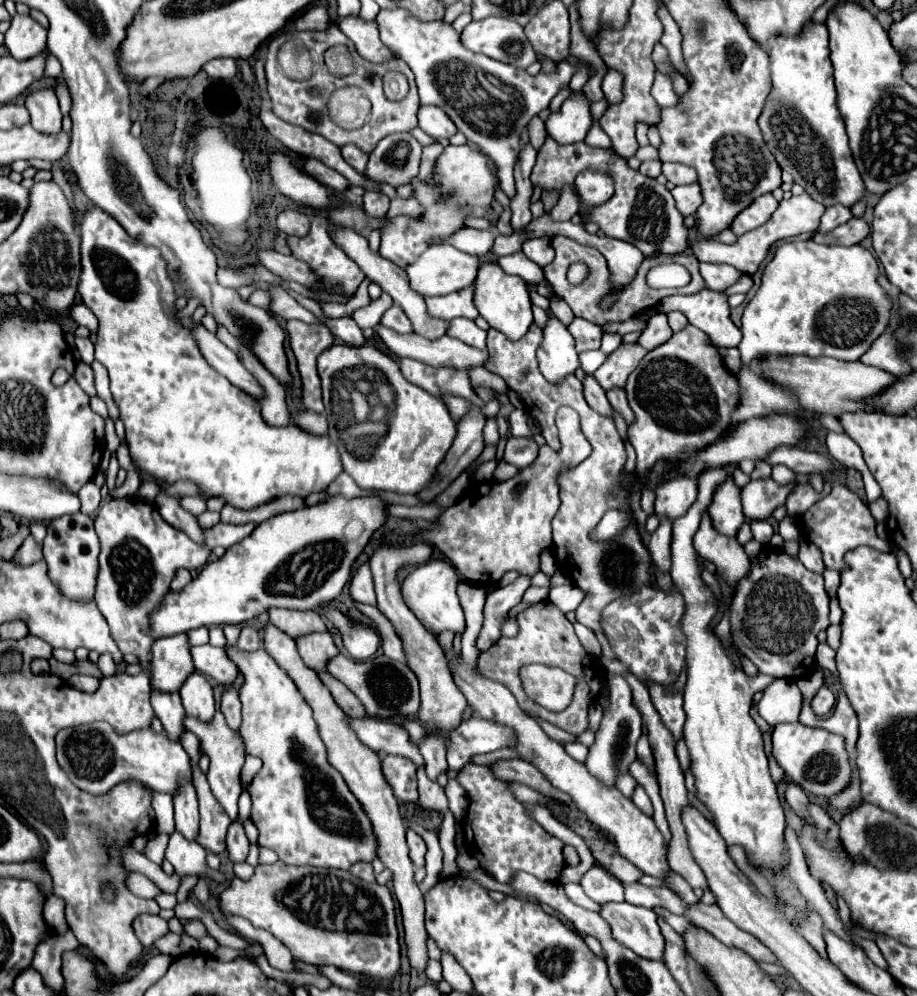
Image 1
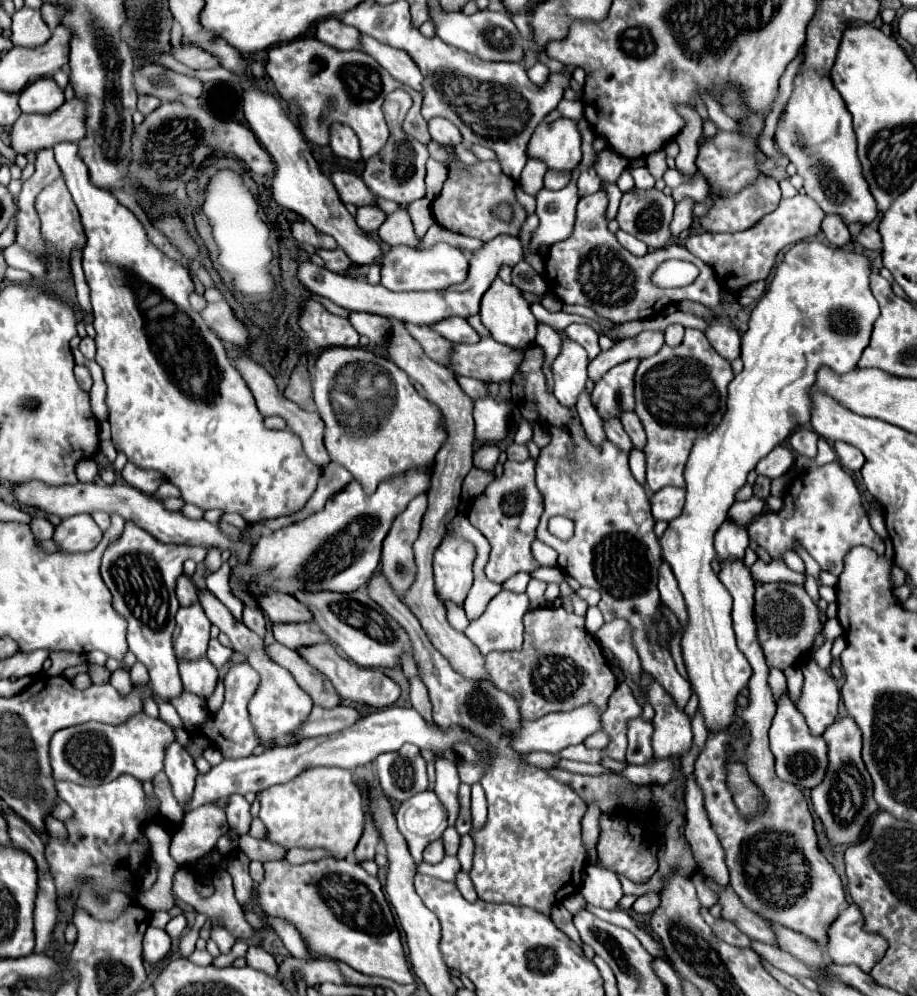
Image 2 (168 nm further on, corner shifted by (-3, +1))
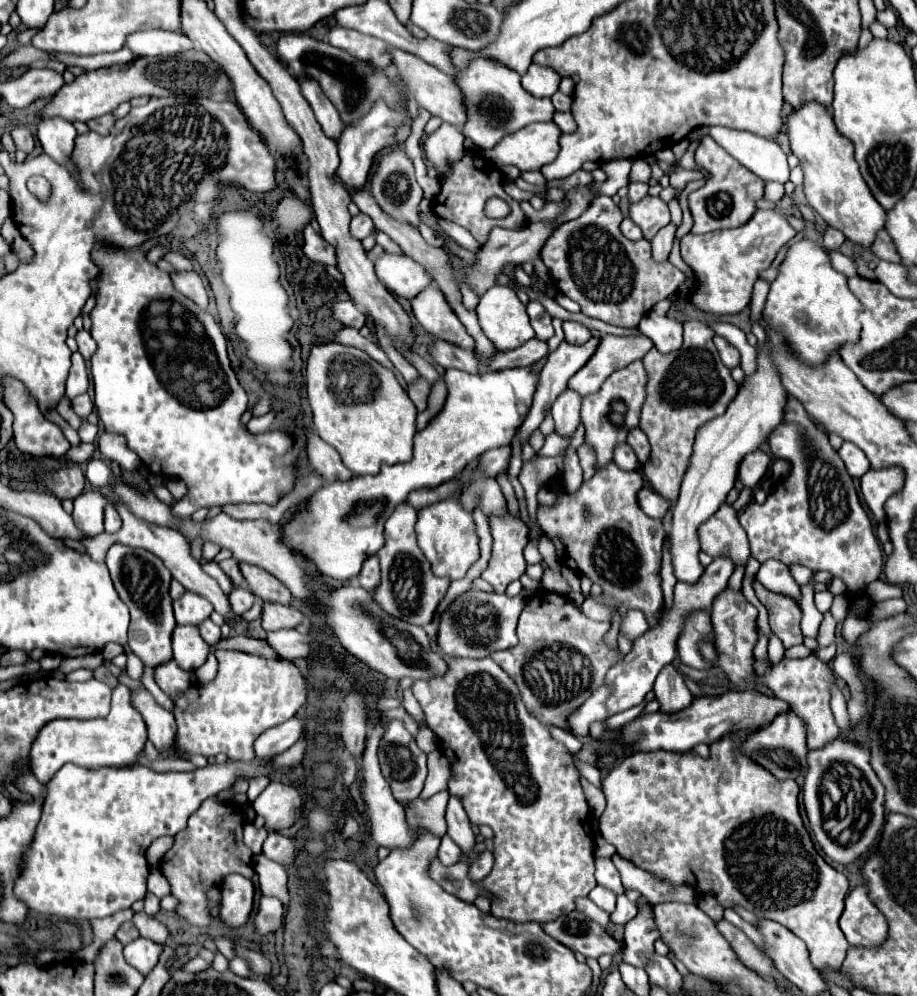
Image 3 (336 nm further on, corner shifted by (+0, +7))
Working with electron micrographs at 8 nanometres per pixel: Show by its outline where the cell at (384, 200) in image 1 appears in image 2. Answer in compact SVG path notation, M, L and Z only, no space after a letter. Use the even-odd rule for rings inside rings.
M369 206L357 208L357 216L355 216L357 226L359 226L363 232L367 232L367 234L377 232L379 226L385 222L385 218L387 218L385 212L381 212L379 208L369 208Z

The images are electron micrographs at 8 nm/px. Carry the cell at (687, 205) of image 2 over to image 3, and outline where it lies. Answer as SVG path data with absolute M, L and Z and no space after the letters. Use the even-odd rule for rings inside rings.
M668 224L668 226L664 226L664 228L652 238L652 250L654 250L654 258L656 258L656 260L668 258L670 250L672 250L674 234L676 234L676 224Z

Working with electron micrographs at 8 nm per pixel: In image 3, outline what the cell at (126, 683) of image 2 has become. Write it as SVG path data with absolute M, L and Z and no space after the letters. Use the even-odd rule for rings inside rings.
M118 684L112 690L112 710L106 718L52 720L40 730L36 742L32 744L30 754L32 772L42 784L48 784L52 776L68 762L88 770L98 770L102 766L116 766L116 768L134 766L140 760L140 752L144 750L146 740L148 740L146 722L132 704L132 690L124 684Z

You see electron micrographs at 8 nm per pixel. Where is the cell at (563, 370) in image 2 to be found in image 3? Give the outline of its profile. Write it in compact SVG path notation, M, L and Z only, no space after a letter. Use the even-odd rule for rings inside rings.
M566 388L552 404L552 416L556 422L556 432L560 436L572 436L576 426L580 424L580 394L576 390Z

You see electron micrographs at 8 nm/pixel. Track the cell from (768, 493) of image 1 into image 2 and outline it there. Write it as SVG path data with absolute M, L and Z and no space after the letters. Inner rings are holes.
M749 498L745 502L735 502L731 508L729 508L729 514L727 518L733 520L735 524L739 526L747 526L753 522L755 516L759 516L765 508L765 500L759 500L759 498Z

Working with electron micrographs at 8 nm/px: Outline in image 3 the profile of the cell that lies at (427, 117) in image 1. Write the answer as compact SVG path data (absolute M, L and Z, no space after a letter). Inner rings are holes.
M442 122L438 130L434 130L422 144L428 162L436 166L438 174L444 174L444 168L448 162L454 162L454 158L462 158L466 154L464 146L464 136L456 126L450 126L448 122Z

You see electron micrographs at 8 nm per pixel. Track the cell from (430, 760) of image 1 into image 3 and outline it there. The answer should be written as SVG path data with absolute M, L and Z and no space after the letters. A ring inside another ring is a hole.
M450 796L448 808L446 808L446 822L448 822L448 836L464 850L470 852L470 858L476 856L474 850L474 832L472 824L468 820L468 814L462 806L462 800L458 796Z

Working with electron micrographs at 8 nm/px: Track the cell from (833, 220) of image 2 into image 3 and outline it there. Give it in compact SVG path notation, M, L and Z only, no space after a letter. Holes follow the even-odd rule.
M832 226L826 228L826 232L824 232L824 246L826 246L828 250L836 250L844 240L846 240L846 238L844 238L844 234L842 234L840 230L836 230L836 228L832 228Z

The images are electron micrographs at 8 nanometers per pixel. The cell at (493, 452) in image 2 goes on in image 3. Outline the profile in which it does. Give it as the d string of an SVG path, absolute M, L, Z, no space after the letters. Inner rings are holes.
M474 474L474 482L468 484L464 488L464 492L460 494L460 504L468 512L474 512L476 508L480 508L486 516L490 516L490 514L500 516L502 508L506 506L506 500L504 500L502 490L494 478Z

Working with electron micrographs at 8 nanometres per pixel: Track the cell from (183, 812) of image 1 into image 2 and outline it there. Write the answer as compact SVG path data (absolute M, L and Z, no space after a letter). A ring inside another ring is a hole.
M173 742L167 746L165 774L171 780L173 794L179 800L179 804L187 802L187 798L191 796L191 792L195 788L195 778L199 772L195 768L195 762L189 756L189 752L183 752L183 748L179 748L179 742Z

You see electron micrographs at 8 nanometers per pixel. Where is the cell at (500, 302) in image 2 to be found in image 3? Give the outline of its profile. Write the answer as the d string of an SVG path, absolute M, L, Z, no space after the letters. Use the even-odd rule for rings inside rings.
M492 286L480 298L476 314L482 332L498 350L510 350L534 336L526 306L518 300L510 286Z

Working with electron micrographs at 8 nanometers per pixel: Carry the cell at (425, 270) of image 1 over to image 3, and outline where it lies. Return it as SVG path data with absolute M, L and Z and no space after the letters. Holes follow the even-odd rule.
M386 252L376 258L374 266L380 282L388 290L392 290L392 294L402 296L406 300L416 298L424 288L430 286L430 282L434 282L432 274L408 254Z

